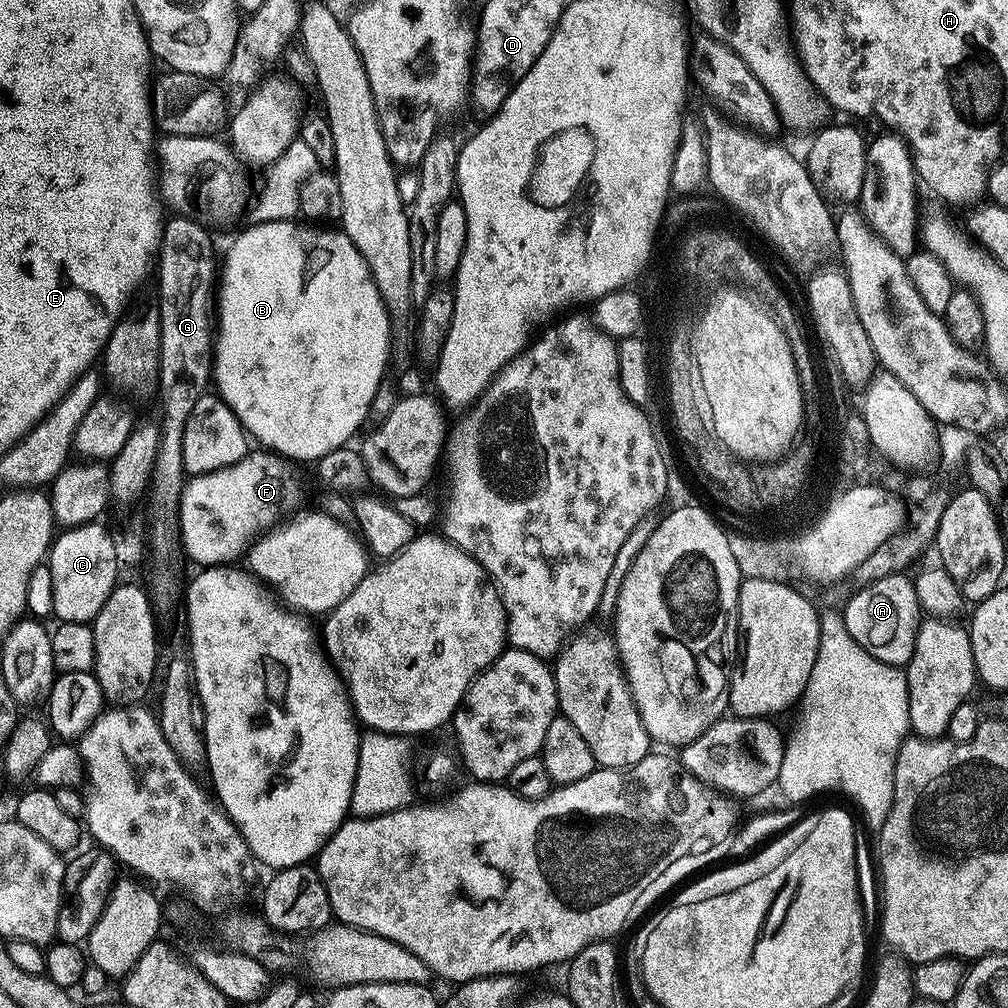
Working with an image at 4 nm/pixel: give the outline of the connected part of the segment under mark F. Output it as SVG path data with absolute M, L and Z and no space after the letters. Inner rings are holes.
M252 450L228 467L189 477L180 499L180 539L185 557L201 567L237 563L256 540L297 511L300 480L291 467L295 468L275 452Z

